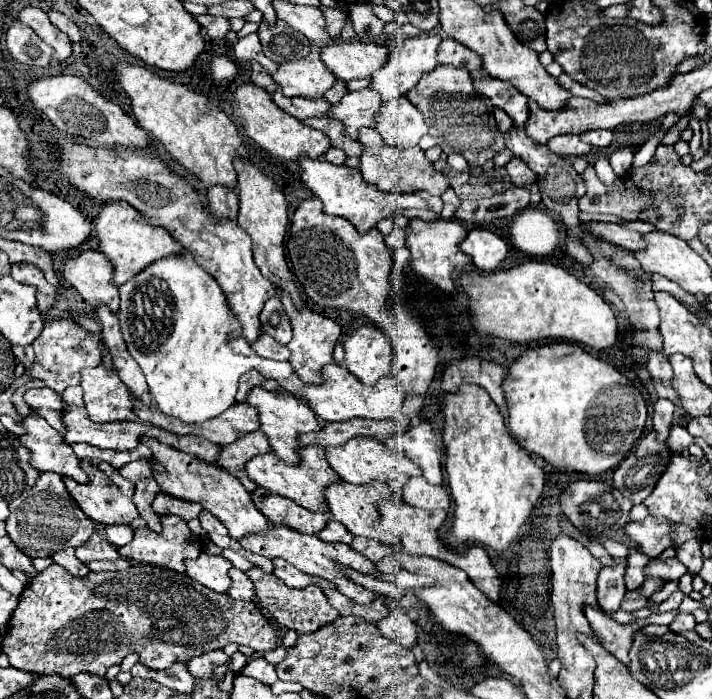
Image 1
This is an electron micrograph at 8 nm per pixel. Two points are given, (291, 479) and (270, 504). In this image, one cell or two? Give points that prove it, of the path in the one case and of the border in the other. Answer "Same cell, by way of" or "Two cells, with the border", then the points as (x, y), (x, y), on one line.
Two cells, with the border (259, 486), (271, 491), (274, 495), (292, 499), (294, 503), (298, 503), (305, 510), (313, 512), (326, 512), (329, 510)

